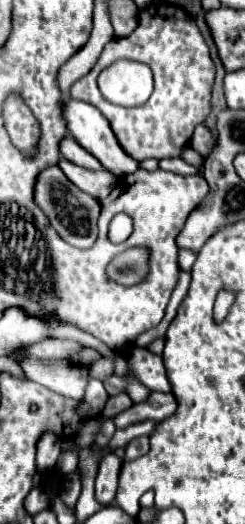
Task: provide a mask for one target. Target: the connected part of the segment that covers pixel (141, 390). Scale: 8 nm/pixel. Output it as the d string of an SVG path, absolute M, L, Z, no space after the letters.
M130 380L130 382L128 382L128 390L126 390L126 394L132 398L132 402L144 402L144 400L148 398L150 390L144 388L142 384L132 384L132 380Z

